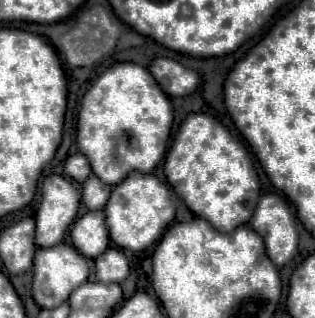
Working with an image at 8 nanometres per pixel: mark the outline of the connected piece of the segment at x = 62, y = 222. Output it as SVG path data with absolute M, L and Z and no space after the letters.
M46 176L42 182L42 202L36 212L36 244L56 246L74 222L80 206L80 192L66 176Z

